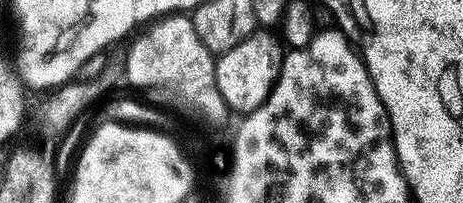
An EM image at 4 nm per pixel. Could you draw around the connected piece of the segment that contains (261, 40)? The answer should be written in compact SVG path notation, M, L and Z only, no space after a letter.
M256 29L248 38L240 41L240 45L232 45L232 49L221 52L214 61L216 85L229 110L249 113L257 109L272 93L282 72L283 58L283 40L270 29Z

